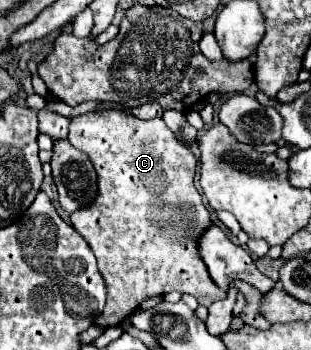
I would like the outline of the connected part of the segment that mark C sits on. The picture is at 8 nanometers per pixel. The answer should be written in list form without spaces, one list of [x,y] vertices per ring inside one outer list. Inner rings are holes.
[[[119,110],[89,112],[73,118],[69,126],[69,142],[89,156],[99,178],[95,202],[89,208],[71,214],[73,228],[91,246],[99,272],[107,284],[107,304],[95,324],[103,328],[117,326],[129,316],[131,310],[139,308],[145,298],[167,294],[171,290],[193,294],[203,306],[223,300],[227,292],[213,284],[205,264],[197,256],[197,238],[211,224],[211,218],[193,186],[197,160],[189,146],[181,144],[161,118],[141,120]]]

